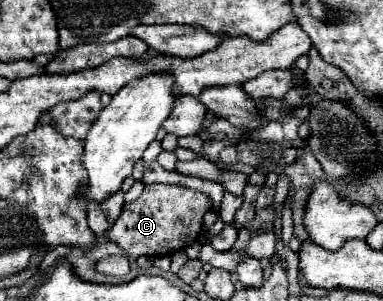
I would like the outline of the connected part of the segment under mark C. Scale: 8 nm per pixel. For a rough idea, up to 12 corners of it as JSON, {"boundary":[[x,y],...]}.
{"boundary":[[148,185],[106,237],[130,257],[198,241],[206,195]]}

